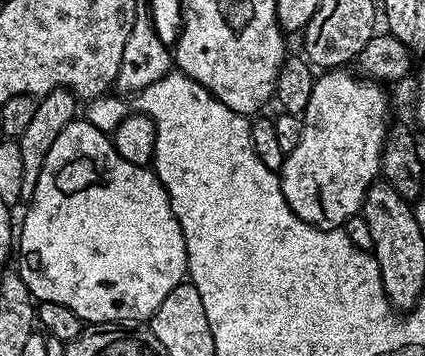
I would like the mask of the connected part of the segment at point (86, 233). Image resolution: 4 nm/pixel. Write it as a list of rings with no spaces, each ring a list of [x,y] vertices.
[[[74,120],[55,136],[55,144],[51,144],[51,152],[47,152],[47,160],[43,164],[43,172],[39,172],[39,180],[35,184],[35,196],[28,199],[29,211],[25,214],[25,223],[19,226],[19,250],[16,273],[20,274],[23,284],[27,284],[30,294],[37,302],[63,304],[63,308],[71,308],[75,316],[79,316],[85,324],[145,324],[154,312],[167,300],[171,288],[186,281],[189,269],[189,257],[185,251],[185,237],[181,231],[179,220],[175,220],[169,193],[163,188],[156,173],[149,166],[131,164],[131,160],[123,160],[113,146],[110,135],[95,128],[90,122]]]

